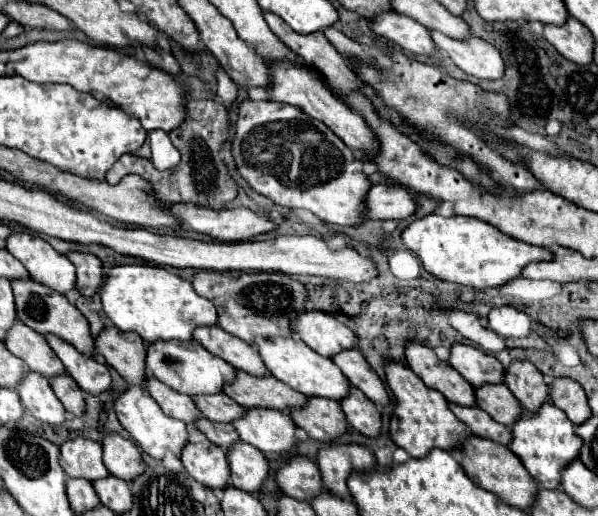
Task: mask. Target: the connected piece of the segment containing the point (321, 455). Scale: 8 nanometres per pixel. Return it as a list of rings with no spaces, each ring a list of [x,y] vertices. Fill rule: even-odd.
[[[331,444],[319,448],[317,466],[321,470],[323,486],[341,498],[347,498],[347,476],[353,470],[361,472],[375,468],[375,456],[359,444]]]

